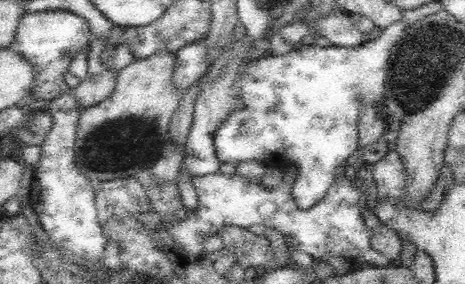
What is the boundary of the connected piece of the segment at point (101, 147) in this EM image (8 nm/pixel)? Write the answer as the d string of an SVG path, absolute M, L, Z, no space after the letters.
M169 52L155 53L154 55L151 55L151 57L147 57L146 59L137 58L136 61L133 61L133 63L131 63L131 65L127 65L127 67L117 72L117 81L115 89L110 97L107 97L104 101L101 101L100 103L97 103L97 105L93 105L82 110L78 119L75 137L74 157L76 167L81 171L81 173L83 173L83 176L93 181L97 180L98 182L104 182L111 181L117 178L132 177L135 176L141 170L151 170L151 168L157 162L157 159L159 159L159 157L162 155L165 143L167 143L167 141L170 141L170 137L168 134L169 124L171 118L173 117L175 109L177 109L177 105L179 105L179 101L181 98L182 90L178 89L173 84L173 72L175 70L175 65L176 57L173 54L169 54Z

